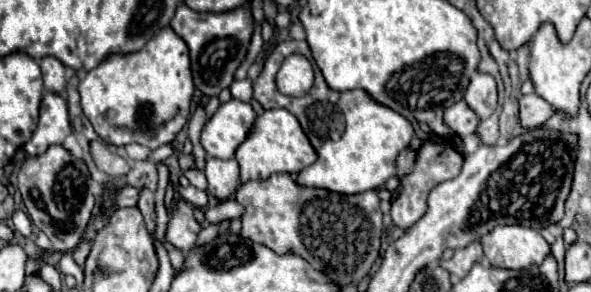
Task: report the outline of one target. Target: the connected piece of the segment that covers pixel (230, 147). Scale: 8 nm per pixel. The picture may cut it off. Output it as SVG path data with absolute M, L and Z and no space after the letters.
M230 99L206 121L202 129L202 147L210 157L232 159L238 145L248 137L254 125L256 113L250 103Z

